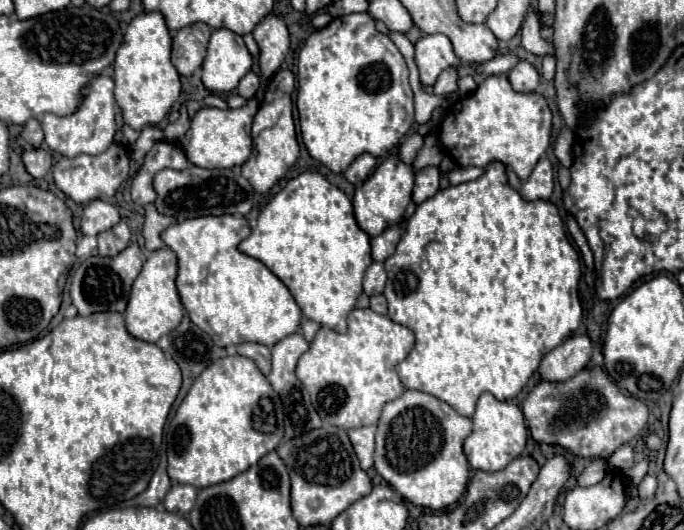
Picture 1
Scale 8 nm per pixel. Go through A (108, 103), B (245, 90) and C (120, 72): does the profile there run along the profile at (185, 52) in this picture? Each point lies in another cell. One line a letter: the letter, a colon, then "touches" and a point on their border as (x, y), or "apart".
A: apart
B: apart
C: touches (170, 55)

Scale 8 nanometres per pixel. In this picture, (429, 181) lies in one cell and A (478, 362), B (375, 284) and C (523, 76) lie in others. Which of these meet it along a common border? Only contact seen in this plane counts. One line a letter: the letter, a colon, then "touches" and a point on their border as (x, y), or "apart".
A: touches (427, 198)
B: apart
C: apart

